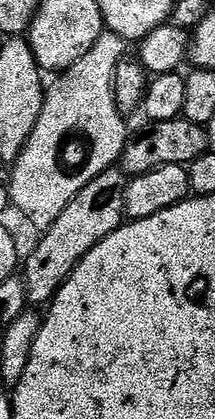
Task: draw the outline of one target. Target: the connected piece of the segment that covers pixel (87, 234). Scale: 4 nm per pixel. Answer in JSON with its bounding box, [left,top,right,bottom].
[23,168,127,308]

